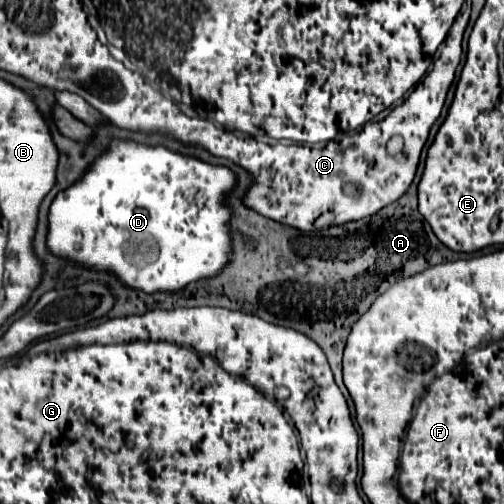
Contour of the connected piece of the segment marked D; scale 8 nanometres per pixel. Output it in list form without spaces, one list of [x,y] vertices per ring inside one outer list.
[[[113,141],[109,151],[87,169],[81,181],[57,193],[49,211],[47,247],[55,255],[113,271],[123,279],[123,283],[143,289],[145,293],[175,291],[197,279],[217,275],[229,261],[231,213],[225,205],[225,195],[233,185],[235,173],[227,167],[207,165],[165,147]]]

